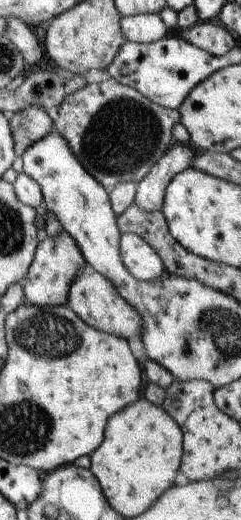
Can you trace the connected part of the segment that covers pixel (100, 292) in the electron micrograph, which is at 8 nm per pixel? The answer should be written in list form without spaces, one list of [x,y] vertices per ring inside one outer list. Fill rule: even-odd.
[[[88,264],[75,272],[75,277],[71,280],[68,289],[66,306],[70,307],[84,324],[91,326],[94,330],[126,340],[141,336],[143,322],[138,311],[135,311],[135,308],[117,293],[114,285],[105,276],[98,274]]]

